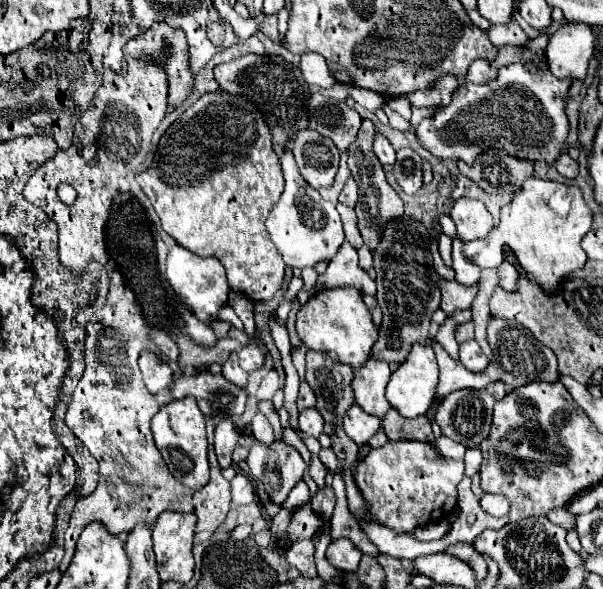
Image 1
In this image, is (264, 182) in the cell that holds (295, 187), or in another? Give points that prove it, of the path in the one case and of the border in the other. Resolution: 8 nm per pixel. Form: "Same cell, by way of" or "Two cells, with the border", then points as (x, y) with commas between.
Two cells, with the border (280, 155), (281, 168), (285, 179), (284, 192), (280, 200), (273, 204), (272, 212), (268, 219), (265, 220), (265, 226), (285, 266)

